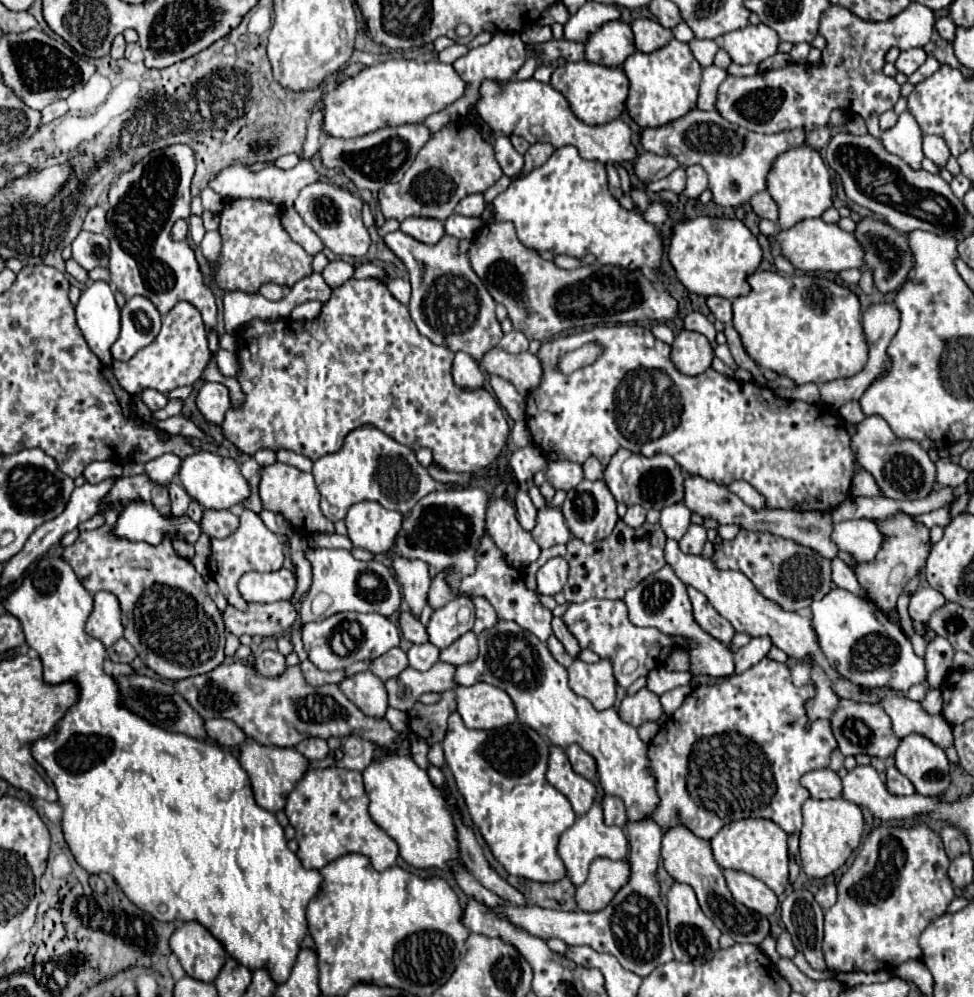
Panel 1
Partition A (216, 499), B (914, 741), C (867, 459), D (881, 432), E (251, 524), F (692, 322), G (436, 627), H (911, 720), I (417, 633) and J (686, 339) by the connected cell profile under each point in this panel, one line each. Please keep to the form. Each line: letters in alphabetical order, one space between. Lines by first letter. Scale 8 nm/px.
A
B
C D
E
F
G
H
I
J

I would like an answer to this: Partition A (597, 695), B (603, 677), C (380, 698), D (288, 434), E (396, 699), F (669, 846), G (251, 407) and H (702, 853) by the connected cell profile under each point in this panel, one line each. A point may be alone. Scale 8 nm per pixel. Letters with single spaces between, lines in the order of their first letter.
A B
C
D G
E
F H

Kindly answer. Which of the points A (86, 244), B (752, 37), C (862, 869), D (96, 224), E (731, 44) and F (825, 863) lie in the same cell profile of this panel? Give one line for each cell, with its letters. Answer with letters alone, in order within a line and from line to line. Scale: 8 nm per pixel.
A
B E
C
D
F

